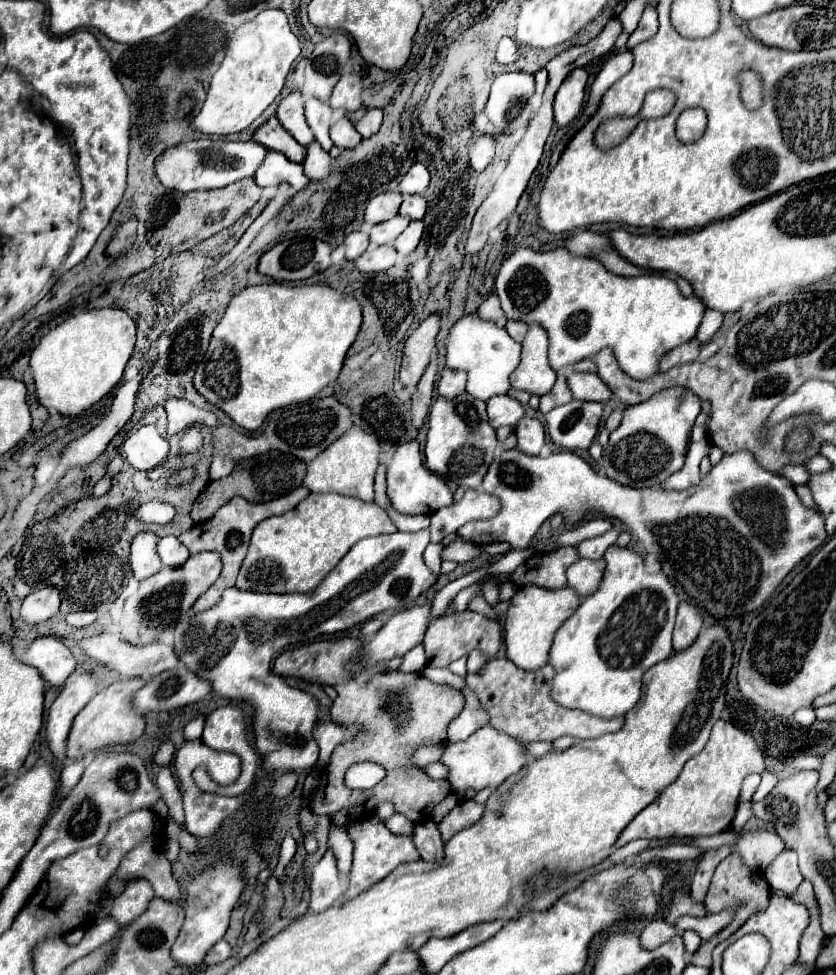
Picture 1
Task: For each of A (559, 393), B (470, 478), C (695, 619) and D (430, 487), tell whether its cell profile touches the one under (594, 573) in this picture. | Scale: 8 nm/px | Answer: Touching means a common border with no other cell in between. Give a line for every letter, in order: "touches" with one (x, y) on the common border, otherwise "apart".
A: apart
B: apart
C: apart
D: apart

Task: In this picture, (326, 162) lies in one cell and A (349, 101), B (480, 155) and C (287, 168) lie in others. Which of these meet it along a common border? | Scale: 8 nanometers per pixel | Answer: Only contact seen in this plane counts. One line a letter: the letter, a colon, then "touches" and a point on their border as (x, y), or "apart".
A: apart
B: apart
C: touches (305, 173)

